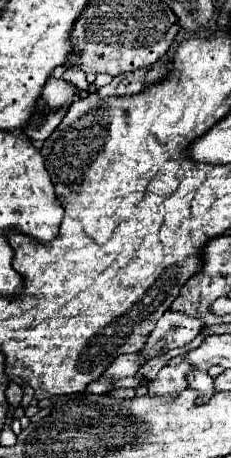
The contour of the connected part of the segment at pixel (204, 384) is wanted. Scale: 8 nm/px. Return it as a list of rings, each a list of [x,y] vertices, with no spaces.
[[[191,370],[187,374],[187,380],[189,380],[189,388],[195,388],[199,392],[199,402],[207,402],[213,396],[215,386],[213,386],[213,378],[207,372]]]

